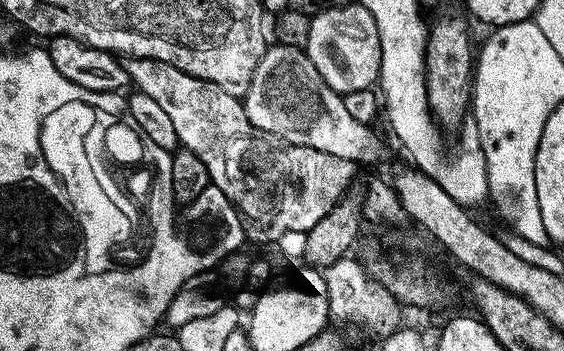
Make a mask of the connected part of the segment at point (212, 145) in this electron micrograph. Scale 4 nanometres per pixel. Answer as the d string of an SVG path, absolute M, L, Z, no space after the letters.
M125 57L123 64L129 83L139 93L150 96L150 100L156 101L162 112L170 116L175 141L181 147L205 152L204 150L222 149L224 138L252 140L257 137L258 132L250 124L244 112L243 101L237 95L218 88L213 82L207 82L198 76L190 76L158 60Z

